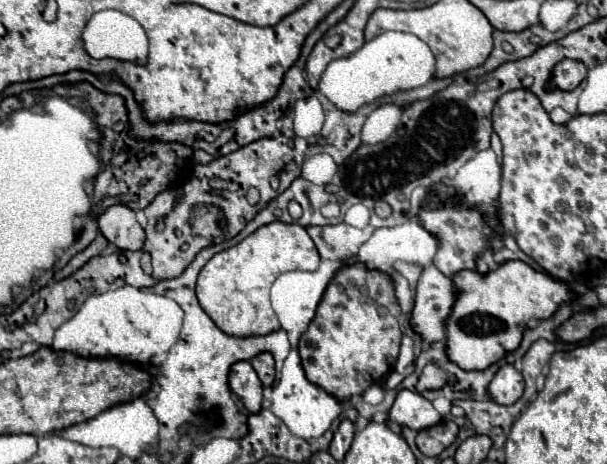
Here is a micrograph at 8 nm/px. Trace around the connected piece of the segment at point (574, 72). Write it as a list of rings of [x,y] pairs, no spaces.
[[[564,59],[560,61],[554,71],[552,71],[552,87],[558,87],[562,91],[572,91],[576,89],[588,75],[588,67],[580,61],[572,61],[572,59]]]

